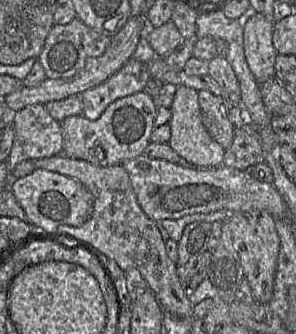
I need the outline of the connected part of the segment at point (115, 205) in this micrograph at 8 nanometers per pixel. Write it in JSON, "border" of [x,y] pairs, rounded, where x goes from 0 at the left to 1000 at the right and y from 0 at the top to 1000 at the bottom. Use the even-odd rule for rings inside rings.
{"border":[[[220,464],[125,476],[115,482],[115,494],[122,506],[179,512],[247,536],[264,536],[314,587],[314,635],[307,647],[267,680],[203,674],[193,692],[186,692],[189,698],[230,698],[260,716],[304,728],[334,757],[392,781],[416,811],[436,802],[466,805],[500,850],[497,862],[524,880],[554,928],[605,952],[645,952],[655,910],[639,898],[635,880],[618,865],[591,784],[564,763],[561,722],[547,713],[530,665],[507,656],[473,620],[439,530],[412,497],[324,497],[297,482],[240,476]]]}

